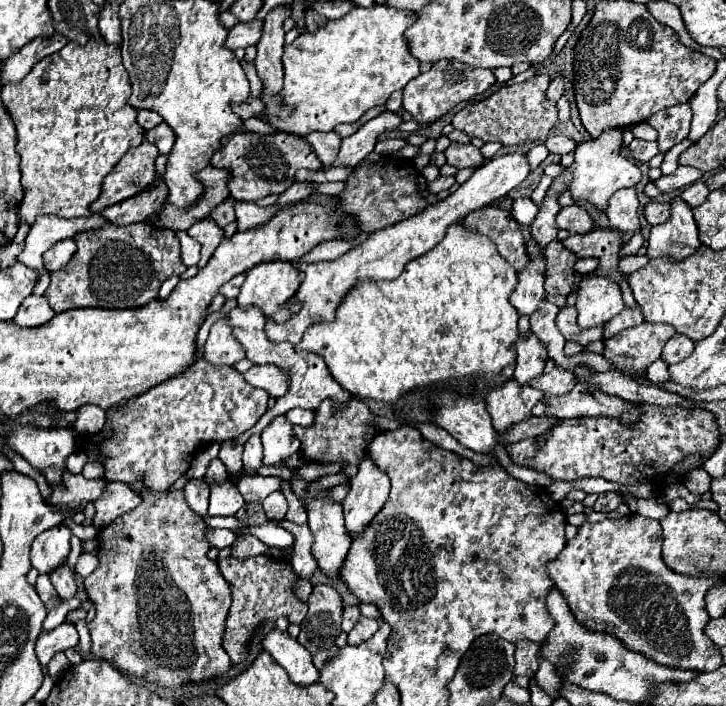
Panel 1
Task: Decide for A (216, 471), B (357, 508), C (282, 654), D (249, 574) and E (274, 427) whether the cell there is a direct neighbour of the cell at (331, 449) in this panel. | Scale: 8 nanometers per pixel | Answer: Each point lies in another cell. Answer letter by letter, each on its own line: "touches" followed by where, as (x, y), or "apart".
A: apart
B: touches (357, 465)
C: apart
D: apart
E: touches (297, 437)

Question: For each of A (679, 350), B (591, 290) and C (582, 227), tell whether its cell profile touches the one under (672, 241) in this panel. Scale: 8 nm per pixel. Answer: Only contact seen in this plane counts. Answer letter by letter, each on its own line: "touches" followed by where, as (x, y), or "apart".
A: apart
B: apart
C: apart

